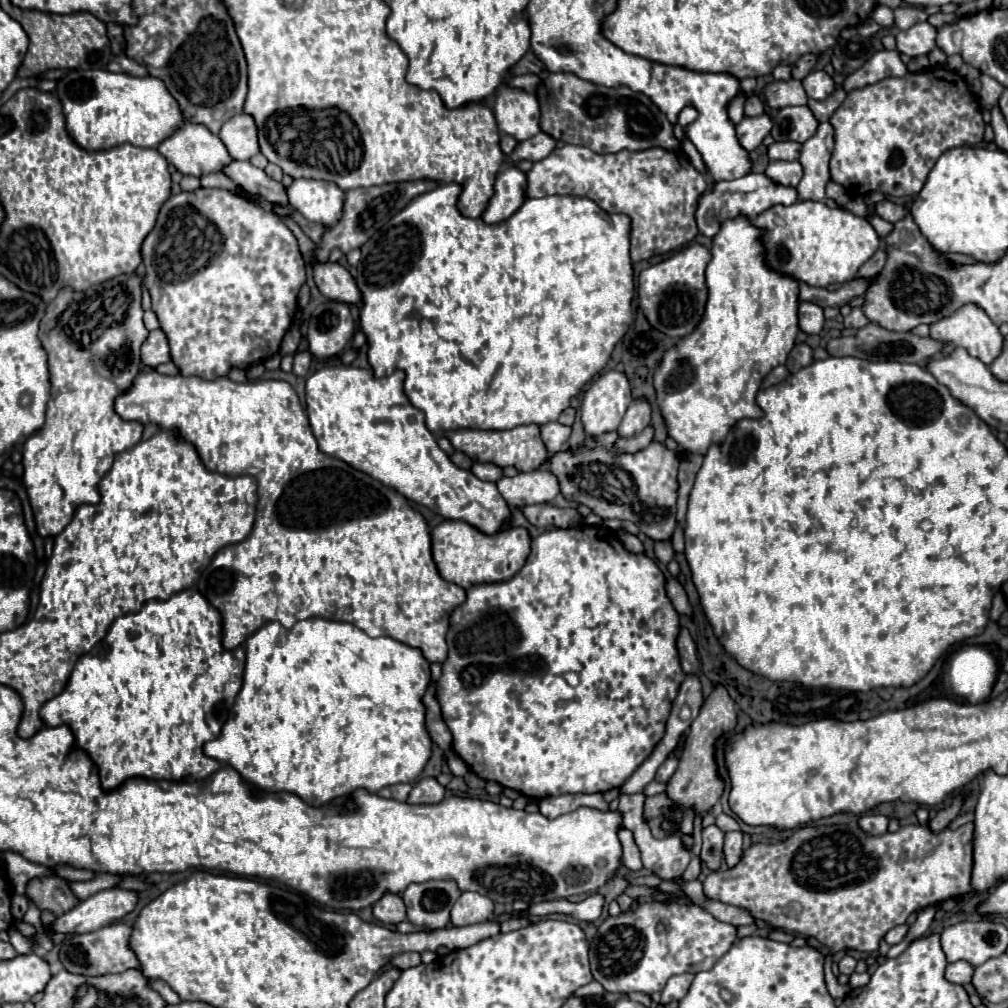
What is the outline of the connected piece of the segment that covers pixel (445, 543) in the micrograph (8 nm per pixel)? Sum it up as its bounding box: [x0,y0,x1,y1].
[432,521,532,589]

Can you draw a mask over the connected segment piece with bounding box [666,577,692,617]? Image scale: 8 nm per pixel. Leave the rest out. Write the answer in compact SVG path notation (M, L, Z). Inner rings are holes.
M670 577L670 579L666 581L666 593L668 593L674 609L676 609L680 615L692 617L692 607L690 607L690 603L688 603L688 595L686 595L686 591L684 591L684 587L682 587L682 583L680 583L678 579Z

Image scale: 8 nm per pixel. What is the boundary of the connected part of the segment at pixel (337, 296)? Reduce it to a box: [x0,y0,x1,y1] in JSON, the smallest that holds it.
[314,263,362,307]

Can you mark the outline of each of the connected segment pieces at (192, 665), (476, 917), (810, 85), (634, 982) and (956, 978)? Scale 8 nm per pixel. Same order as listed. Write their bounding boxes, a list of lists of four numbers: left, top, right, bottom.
[[40,589,246,791],[450,891,494,927],[802,71,834,101],[590,903,736,995],[946,961,974,985]]

